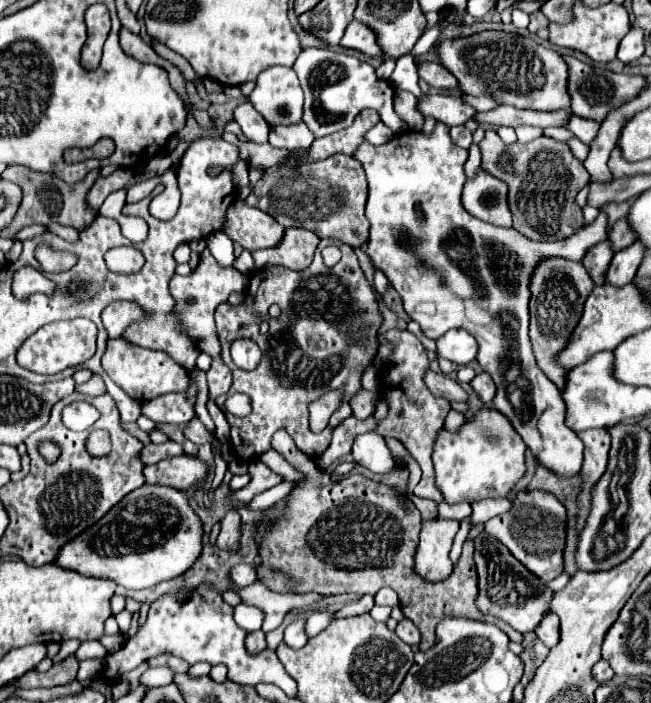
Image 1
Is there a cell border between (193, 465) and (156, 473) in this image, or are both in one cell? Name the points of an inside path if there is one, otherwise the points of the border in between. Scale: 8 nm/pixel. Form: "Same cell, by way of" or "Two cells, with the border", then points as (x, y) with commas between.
Same cell, by way of (174, 471)

